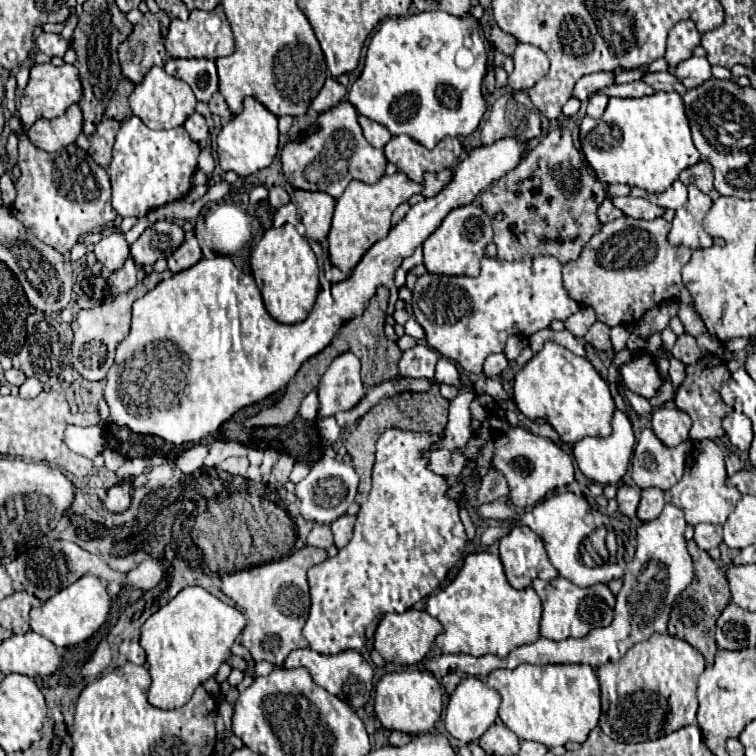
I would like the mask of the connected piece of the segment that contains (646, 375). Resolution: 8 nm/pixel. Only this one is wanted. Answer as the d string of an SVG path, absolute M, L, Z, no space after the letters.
M640 351L630 361L620 365L618 373L620 373L620 379L626 389L630 389L646 399L652 399L664 383L664 379L658 373L656 359L648 351Z

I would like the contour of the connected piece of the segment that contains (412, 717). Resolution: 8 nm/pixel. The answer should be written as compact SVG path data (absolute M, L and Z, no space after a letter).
M418 668L386 673L374 689L374 711L388 731L402 731L410 735L428 733L442 713L440 683L432 673L420 671Z

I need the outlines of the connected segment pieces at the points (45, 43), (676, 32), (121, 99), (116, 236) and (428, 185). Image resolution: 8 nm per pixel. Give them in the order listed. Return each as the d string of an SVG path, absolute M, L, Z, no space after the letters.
M40 33L36 39L36 45L42 53L46 53L50 57L64 57L64 53L68 49L68 41L64 41L56 33Z
M680 21L668 33L666 61L676 63L692 57L692 51L700 45L700 33L696 31L692 21Z
M122 79L106 107L106 117L110 119L116 119L116 121L124 121L132 115L130 111L130 105L128 105L128 95L134 91L134 83L128 81L128 79Z
M112 233L108 237L102 237L94 245L94 253L104 267L108 267L110 271L116 271L128 259L128 243L122 233Z
M446 169L442 173L428 173L428 175L424 175L424 191L422 191L422 195L424 197L436 197L448 185L450 177L452 177L450 169Z

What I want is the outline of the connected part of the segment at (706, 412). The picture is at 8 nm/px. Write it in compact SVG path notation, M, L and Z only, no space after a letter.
M714 355L702 357L698 363L686 367L686 379L684 383L676 389L676 405L684 413L688 413L694 421L690 429L690 439L692 441L702 441L703 439L718 439L724 435L722 429L722 419L730 411L730 407L720 399L720 387L724 381L730 379L730 371L726 369L726 363Z

